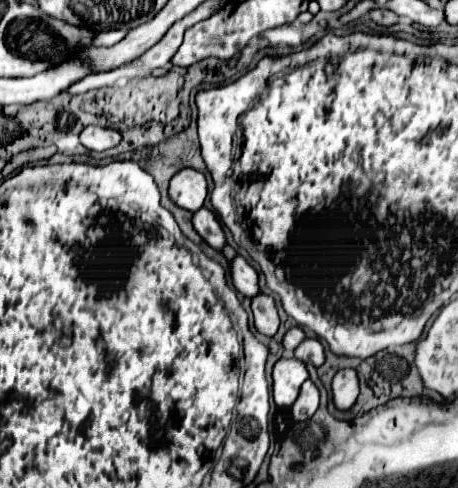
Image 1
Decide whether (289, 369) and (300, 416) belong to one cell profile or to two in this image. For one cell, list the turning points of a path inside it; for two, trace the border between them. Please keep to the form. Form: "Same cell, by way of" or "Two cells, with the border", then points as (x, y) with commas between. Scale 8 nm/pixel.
Two cells, with the border (290, 409), (290, 407), (293, 407), (294, 401), (297, 401), (298, 393), (301, 391), (301, 386), (309, 379)

